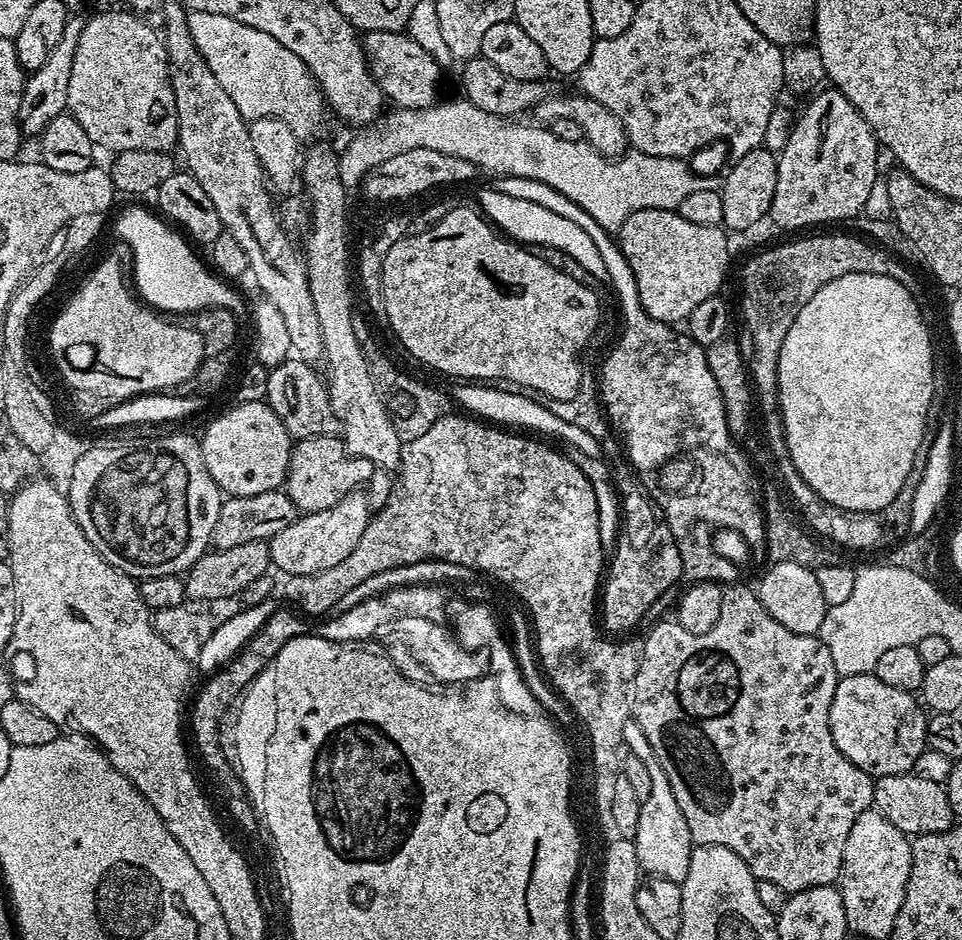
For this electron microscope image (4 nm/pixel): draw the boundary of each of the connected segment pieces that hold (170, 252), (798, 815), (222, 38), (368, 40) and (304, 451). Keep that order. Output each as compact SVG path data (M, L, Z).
M128 208L116 220L116 232L128 243L132 260L136 263L139 295L144 295L143 299L153 309L165 313L193 312L195 308L228 308L234 313L243 313L244 300L228 285L231 283L209 271L206 264L204 269L203 262L192 253L193 245L175 227L165 223L155 211L152 212L144 208Z
M728 586L724 588L722 614L718 614L718 622L714 622L714 626L710 630L706 630L706 634L690 634L690 630L682 630L682 626L672 618L664 618L654 623L656 625L649 630L648 637L642 640L640 665L638 666L638 674L634 678L634 690L632 691L632 715L636 725L642 730L642 734L646 734L646 742L650 742L650 750L654 750L654 758L658 758L658 766L662 766L662 770L666 770L666 778L670 778L670 790L674 790L674 798L678 798L678 807L681 808L682 814L686 818L686 826L690 826L690 834L697 845L717 844L718 846L726 846L726 850L734 850L734 854L738 854L738 858L742 858L742 862L746 862L746 866L757 881L764 883L765 880L766 883L781 888L784 894L806 890L808 887L835 885L840 878L842 854L846 850L846 838L850 838L850 826L854 826L854 818L858 818L858 814L869 811L873 807L872 785L874 780L867 772L854 766L854 762L850 762L850 758L846 758L842 754L842 750L838 750L838 746L830 734L830 702L834 702L834 690L838 679L834 658L830 658L830 650L820 641L819 635L807 636L806 634L794 634L794 630L786 630L786 626L782 626L782 622L770 618L766 606L762 606L762 602L756 597L755 591L751 587L738 587Z
M188 12L188 25L196 48L206 58L206 66L214 70L214 78L230 94L245 121L278 118L294 130L301 142L313 139L311 136L324 124L326 101L306 62L294 50L286 50L278 38L270 38L270 34L254 30L254 26L234 22L226 14Z
M365 31L362 36L368 69L396 108L431 108L440 92L440 64L416 40L398 32Z
M339 435L315 436L293 443L283 487L301 513L330 510L330 506L346 498L346 494L363 489L371 478L372 469L372 464L366 462L366 458L355 456Z

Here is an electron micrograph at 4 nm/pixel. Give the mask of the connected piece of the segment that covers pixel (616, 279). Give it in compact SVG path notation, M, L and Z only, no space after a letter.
M502 176L495 181L494 187L502 194L510 194L510 198L526 198L530 202L538 202L538 206L546 206L546 210L554 210L554 214L559 214L562 218L570 218L570 222L582 226L582 230L586 230L586 234L590 234L594 246L598 246L598 254L602 254L602 262L606 265L608 280L616 287L616 296L620 299L622 316L640 316L640 299L634 282L634 274L622 254L619 243L613 237L612 240L608 237L610 234L608 228L598 226L598 222L594 222L594 218L590 218L590 214L586 214L586 210L582 210L582 206L570 202L570 198L566 198L566 194L558 194L558 190L554 190L554 186L546 186L546 182L538 182L534 178Z

